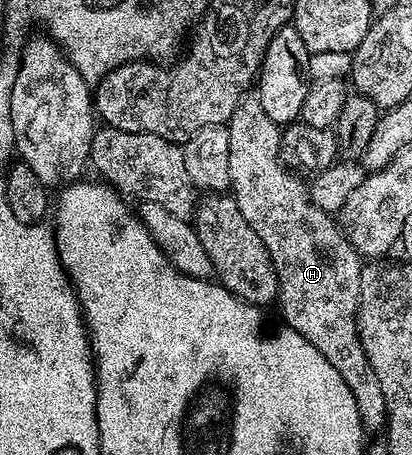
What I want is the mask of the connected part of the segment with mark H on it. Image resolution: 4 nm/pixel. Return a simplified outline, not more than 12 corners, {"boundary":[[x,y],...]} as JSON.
{"boundary":[[247,93],[228,173],[281,318],[344,377],[367,432],[386,398],[358,336],[363,256],[282,161]]}

